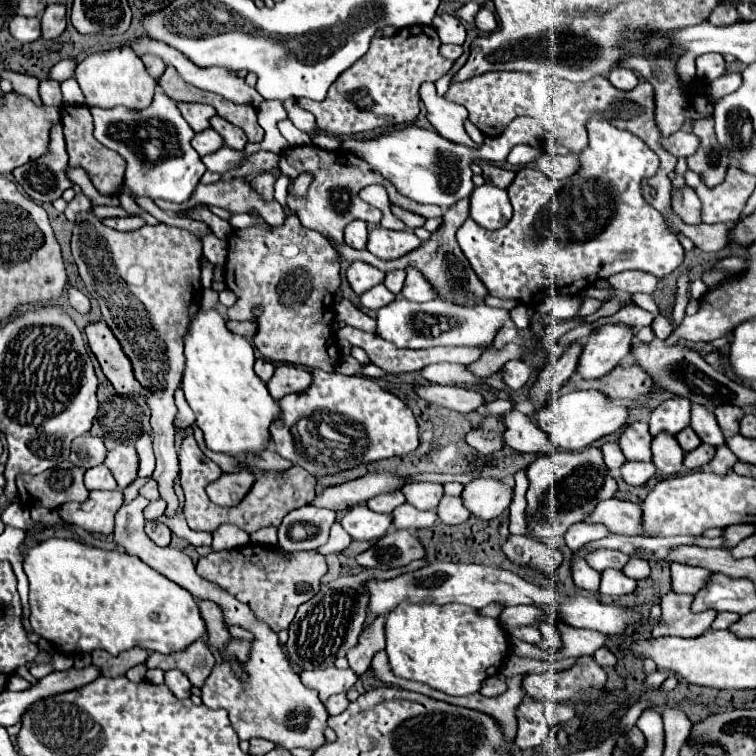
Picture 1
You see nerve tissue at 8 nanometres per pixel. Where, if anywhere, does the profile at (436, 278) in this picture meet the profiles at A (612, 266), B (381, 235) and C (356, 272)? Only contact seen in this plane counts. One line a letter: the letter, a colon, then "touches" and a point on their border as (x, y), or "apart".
A: touches (468, 259)
B: touches (395, 258)
C: touches (373, 266)

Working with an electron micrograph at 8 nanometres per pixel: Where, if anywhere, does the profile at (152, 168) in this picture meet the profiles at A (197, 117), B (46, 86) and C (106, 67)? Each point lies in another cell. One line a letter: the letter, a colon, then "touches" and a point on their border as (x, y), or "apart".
A: touches (185, 119)
B: touches (60, 92)
C: touches (113, 106)

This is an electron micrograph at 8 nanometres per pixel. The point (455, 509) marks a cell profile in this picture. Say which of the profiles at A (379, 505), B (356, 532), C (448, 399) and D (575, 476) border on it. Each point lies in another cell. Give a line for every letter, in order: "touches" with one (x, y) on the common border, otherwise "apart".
A: apart
B: apart
C: apart
D: apart

